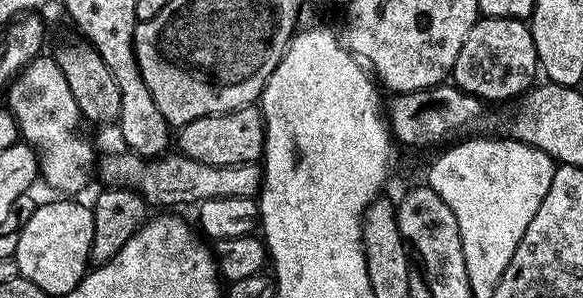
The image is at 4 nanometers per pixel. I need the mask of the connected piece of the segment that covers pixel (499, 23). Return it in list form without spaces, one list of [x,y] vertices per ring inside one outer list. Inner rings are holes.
[[[478,17],[476,24],[467,32],[463,48],[453,65],[452,85],[458,86],[464,94],[474,94],[489,102],[501,102],[504,98],[516,99],[534,85],[539,67],[535,40],[528,25],[520,18]]]

